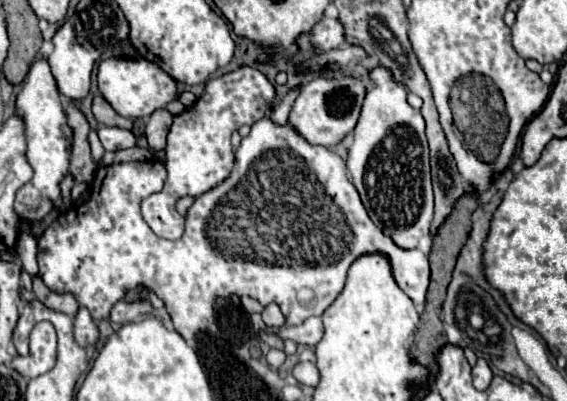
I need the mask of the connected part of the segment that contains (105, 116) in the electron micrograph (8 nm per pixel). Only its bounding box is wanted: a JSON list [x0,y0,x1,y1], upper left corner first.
[92,95,132,129]

